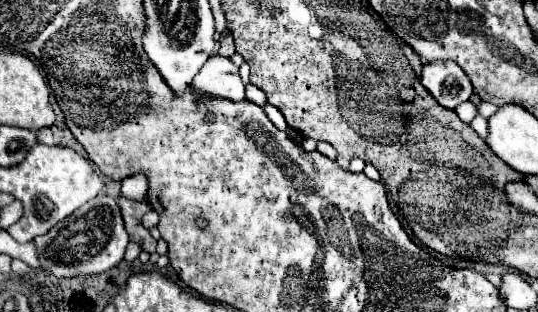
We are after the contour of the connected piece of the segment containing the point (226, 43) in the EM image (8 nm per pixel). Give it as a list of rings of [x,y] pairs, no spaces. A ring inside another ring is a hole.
[[[222,32],[218,54],[220,54],[220,56],[224,56],[224,58],[230,58],[234,52],[236,52],[236,50],[234,50],[234,40],[232,40],[230,32]]]

